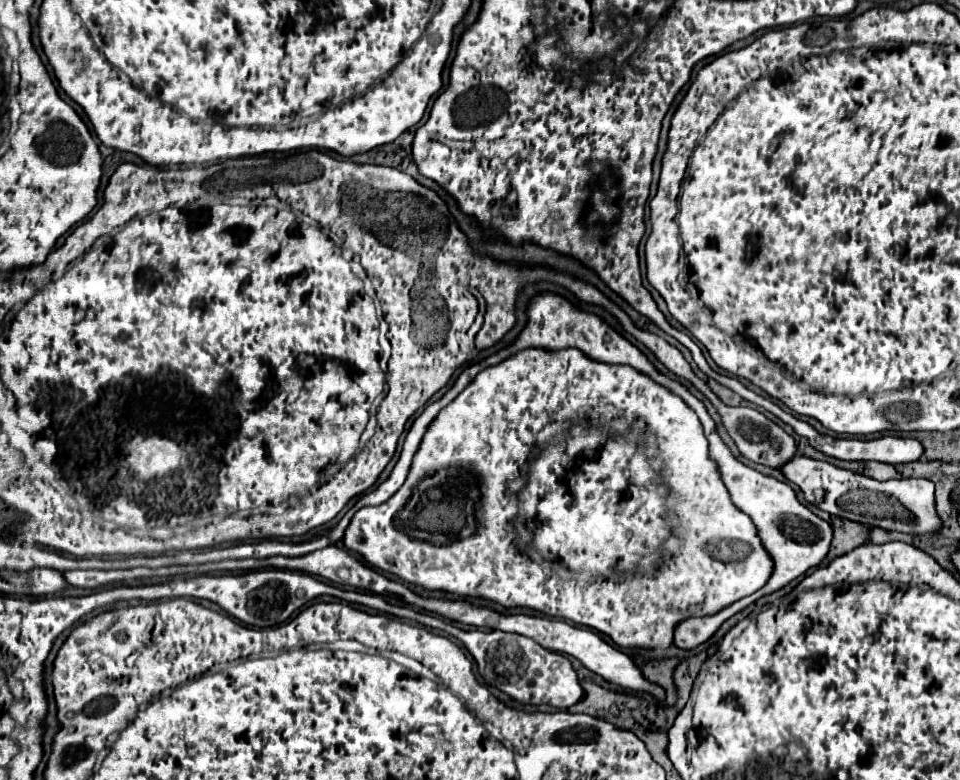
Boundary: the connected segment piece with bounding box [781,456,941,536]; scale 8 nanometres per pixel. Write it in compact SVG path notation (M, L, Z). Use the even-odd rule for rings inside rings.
M797 456L789 460L781 472L793 484L797 484L805 500L815 504L817 508L853 520L863 522L867 526L881 526L883 530L903 532L903 534L937 534L941 530L941 518L937 518L933 482L923 478L901 478L901 480L885 480L877 482L875 478L837 468L829 462L813 460L807 456Z

